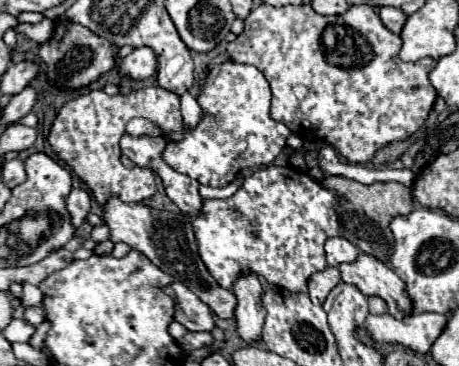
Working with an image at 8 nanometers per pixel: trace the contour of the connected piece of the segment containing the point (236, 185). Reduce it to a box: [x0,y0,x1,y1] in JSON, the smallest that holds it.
[200,177,242,199]

